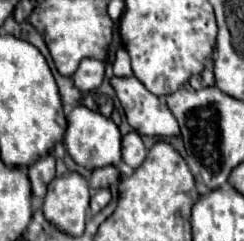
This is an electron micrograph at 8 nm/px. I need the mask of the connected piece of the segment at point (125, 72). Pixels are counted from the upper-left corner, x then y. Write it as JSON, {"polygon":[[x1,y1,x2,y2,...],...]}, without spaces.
{"polygon":[[121,46,115,52,115,62,113,62,113,74,115,76,131,76,131,62,129,62,129,54,127,50]]}

